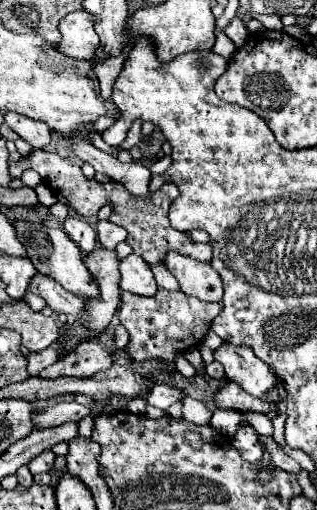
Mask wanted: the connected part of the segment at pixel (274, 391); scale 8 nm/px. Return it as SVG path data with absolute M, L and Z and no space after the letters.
M279 378L277 384L267 392L265 398L255 398L247 394L239 384L235 382L225 382L215 394L213 394L213 404L217 408L225 410L237 410L237 412L259 412L259 414L271 414L273 406L279 404L285 398L285 382Z

